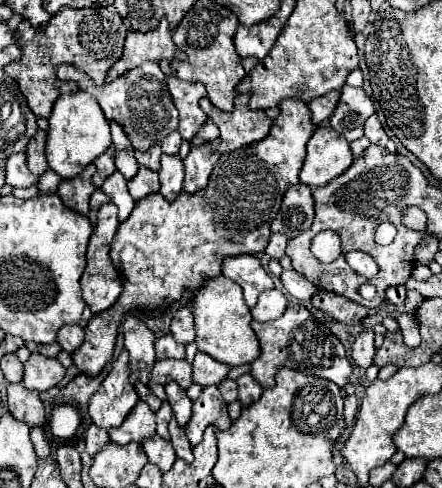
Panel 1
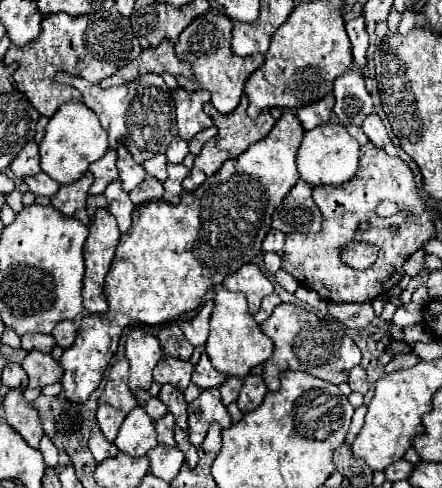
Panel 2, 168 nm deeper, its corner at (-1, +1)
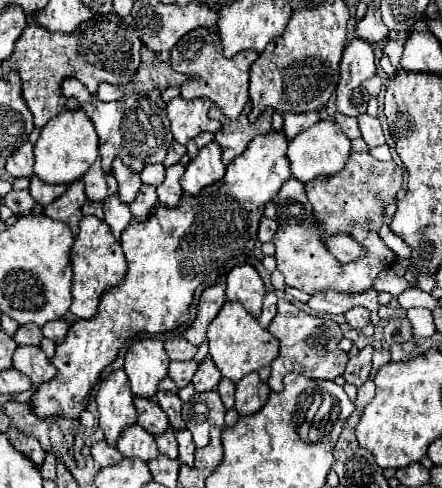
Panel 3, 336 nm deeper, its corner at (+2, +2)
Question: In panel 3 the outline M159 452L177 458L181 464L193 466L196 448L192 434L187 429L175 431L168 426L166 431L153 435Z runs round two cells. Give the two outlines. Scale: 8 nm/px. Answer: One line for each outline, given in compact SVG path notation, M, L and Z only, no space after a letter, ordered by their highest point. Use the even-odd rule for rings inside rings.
M168 426L166 431L153 435L156 440L159 452L167 457L178 458L179 448L175 439L175 430L172 426Z
M187 429L175 431L175 439L178 443L178 460L181 464L193 466L196 448L192 434Z

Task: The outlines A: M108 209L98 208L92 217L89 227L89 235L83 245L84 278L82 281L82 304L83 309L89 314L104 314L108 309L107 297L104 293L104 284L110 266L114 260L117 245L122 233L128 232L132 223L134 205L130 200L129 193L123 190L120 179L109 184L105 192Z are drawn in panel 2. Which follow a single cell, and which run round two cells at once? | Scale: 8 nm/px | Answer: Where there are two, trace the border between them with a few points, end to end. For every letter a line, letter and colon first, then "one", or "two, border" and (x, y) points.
A: two, border (108, 208), (108, 211), (116, 219), (116, 224), (122, 232)

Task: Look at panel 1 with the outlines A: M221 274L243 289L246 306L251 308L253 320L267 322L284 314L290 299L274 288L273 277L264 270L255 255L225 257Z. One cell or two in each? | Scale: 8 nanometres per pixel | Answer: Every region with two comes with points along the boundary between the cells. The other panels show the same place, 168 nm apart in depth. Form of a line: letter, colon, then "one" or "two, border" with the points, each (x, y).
A: two, border (273, 288), (264, 290), (257, 297), (253, 308)

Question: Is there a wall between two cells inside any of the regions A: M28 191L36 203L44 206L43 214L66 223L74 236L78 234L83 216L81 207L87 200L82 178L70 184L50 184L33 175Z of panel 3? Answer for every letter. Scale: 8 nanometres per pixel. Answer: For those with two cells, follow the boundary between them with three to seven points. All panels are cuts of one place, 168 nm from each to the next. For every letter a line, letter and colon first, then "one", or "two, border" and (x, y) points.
A: two, border (68, 184), (59, 196), (44, 206)

